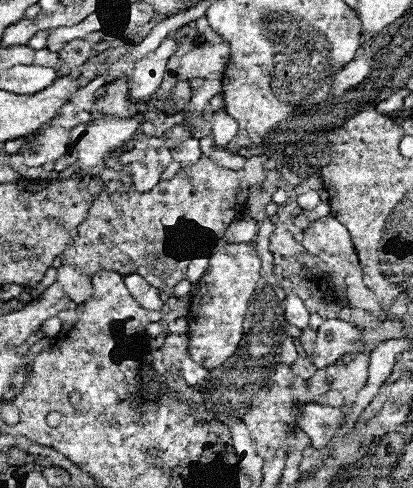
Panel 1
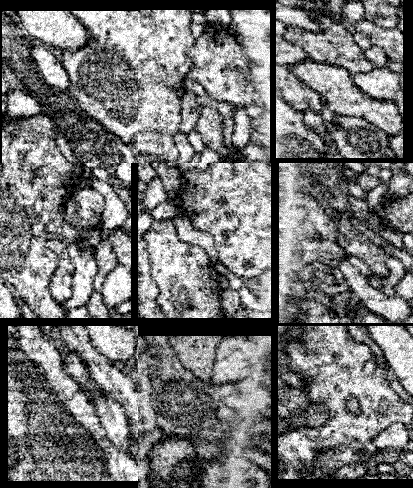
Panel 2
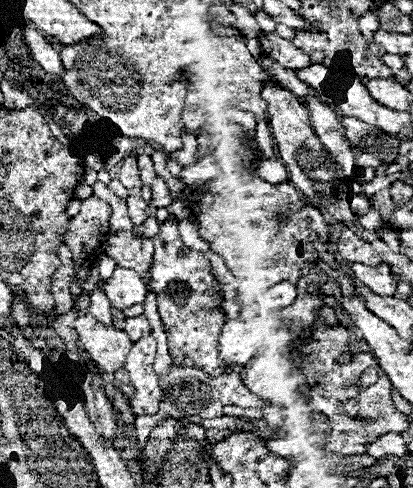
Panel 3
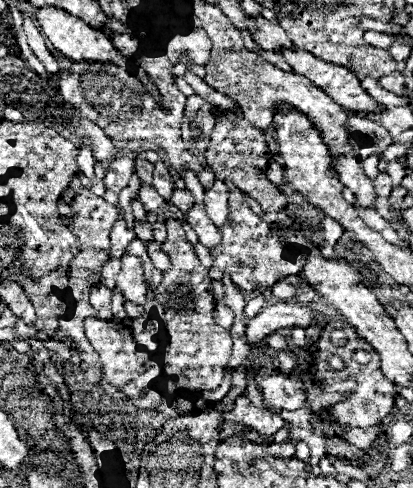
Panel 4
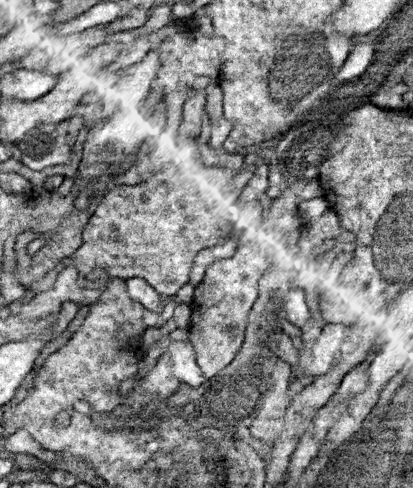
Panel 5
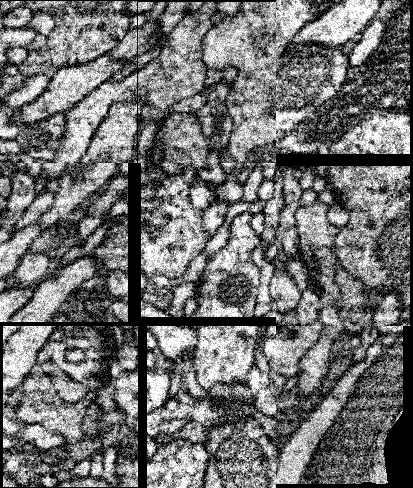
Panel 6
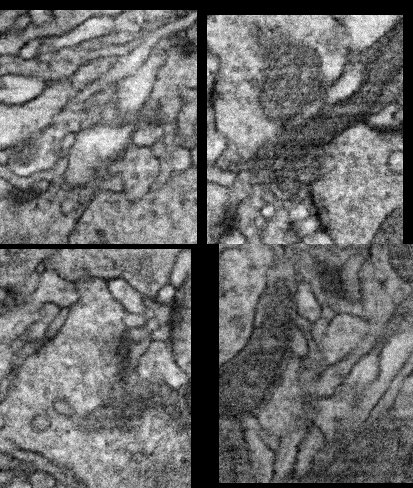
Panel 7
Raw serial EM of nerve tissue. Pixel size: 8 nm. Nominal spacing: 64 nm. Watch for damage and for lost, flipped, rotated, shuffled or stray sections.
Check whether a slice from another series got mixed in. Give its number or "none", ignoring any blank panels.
none

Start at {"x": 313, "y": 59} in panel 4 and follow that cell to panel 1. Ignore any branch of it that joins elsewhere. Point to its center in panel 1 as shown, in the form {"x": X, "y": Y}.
{"x": 3, "y": 116}

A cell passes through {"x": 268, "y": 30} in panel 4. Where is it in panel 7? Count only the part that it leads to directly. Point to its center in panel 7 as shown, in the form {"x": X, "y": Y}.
{"x": 88, "y": 72}

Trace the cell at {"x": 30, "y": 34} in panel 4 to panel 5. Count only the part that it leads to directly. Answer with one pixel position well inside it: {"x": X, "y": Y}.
{"x": 358, "y": 61}

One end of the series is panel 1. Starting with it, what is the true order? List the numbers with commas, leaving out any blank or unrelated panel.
1, 7, 5, 2, 3, 6, 4

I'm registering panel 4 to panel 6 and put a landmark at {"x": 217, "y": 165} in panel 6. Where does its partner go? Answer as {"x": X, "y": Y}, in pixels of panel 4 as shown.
{"x": 198, "y": 174}

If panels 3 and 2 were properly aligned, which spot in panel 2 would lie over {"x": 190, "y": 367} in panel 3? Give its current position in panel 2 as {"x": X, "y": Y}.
{"x": 187, "y": 378}

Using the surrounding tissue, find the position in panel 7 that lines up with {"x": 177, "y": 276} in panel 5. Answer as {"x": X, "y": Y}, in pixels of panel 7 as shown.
{"x": 157, "y": 277}

